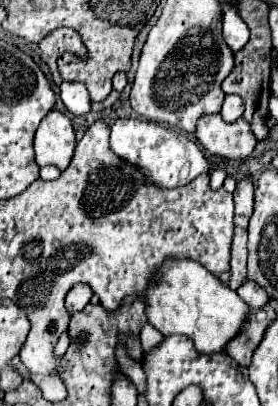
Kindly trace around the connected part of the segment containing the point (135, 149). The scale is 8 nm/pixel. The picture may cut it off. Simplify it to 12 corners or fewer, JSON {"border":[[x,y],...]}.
{"border":[[118,119],[110,145],[160,187],[208,171],[184,133]]}

